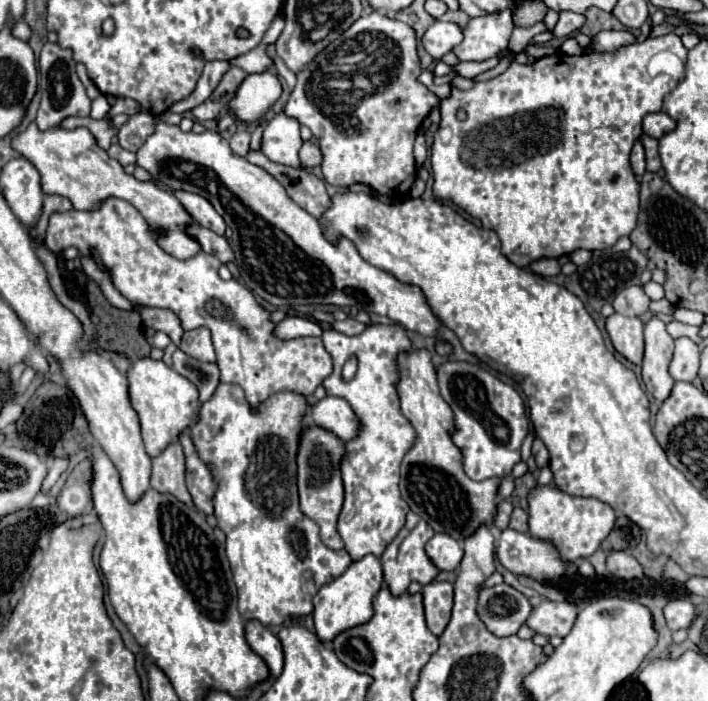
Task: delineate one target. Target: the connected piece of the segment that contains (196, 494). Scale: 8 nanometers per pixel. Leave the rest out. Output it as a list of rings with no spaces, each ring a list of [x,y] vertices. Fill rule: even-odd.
[[[188,433],[180,435],[180,443],[182,443],[184,453],[186,453],[186,485],[188,485],[188,491],[194,499],[194,505],[202,513],[208,515],[214,509],[212,497],[216,493],[216,479],[212,477],[212,469],[208,469],[208,465],[204,465],[204,461],[200,461]]]

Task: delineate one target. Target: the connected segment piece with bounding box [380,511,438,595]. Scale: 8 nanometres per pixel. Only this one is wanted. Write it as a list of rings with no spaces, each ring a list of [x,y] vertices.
[[[410,511],[408,517],[406,517],[406,525],[402,527],[400,535],[388,545],[388,549],[380,557],[382,559],[382,567],[384,567],[384,579],[386,579],[392,595],[404,593],[408,589],[410,581],[420,581],[422,585],[426,585],[426,583],[430,583],[436,577],[438,569],[434,567],[434,563],[424,553],[424,545],[432,539],[432,535],[434,535],[432,527],[422,517],[418,517],[416,513]]]

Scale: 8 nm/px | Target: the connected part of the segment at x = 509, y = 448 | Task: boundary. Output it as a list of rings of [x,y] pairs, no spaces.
[[[448,361],[440,365],[438,383],[444,401],[454,411],[456,433],[452,439],[462,451],[466,475],[476,481],[510,475],[512,467],[520,461],[520,447],[530,427],[524,399],[518,395],[518,391],[480,369],[476,363],[466,361]]]

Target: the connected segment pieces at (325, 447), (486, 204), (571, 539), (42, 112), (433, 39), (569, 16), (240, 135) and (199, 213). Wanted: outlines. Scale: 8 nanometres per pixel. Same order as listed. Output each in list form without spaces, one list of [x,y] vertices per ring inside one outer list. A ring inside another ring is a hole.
[[[310,425],[300,435],[298,445],[298,493],[300,493],[300,511],[318,523],[320,539],[330,549],[342,549],[342,539],[336,531],[338,513],[344,501],[344,485],[340,477],[340,461],[344,459],[344,441],[338,439],[328,429],[320,429],[318,425]]]
[[[674,33],[664,35],[664,37],[650,37],[646,41],[648,51],[644,53],[644,43],[632,43],[624,45],[624,49],[616,49],[616,53],[582,53],[582,55],[566,55],[566,53],[554,53],[542,59],[536,59],[530,65],[518,65],[510,63],[510,67],[490,79],[490,81],[480,81],[472,89],[458,89],[452,85],[452,91],[446,99],[440,101],[440,113],[442,113],[442,123],[440,129],[434,135],[432,143],[432,175],[434,175],[434,197],[442,201],[452,201],[456,207],[464,209],[468,215],[476,217],[482,221],[484,229],[492,229],[498,233],[502,241],[502,253],[518,267],[528,267],[532,261],[542,259],[542,257],[562,257],[562,253],[572,253],[576,249],[608,249],[612,247],[620,237],[630,235],[632,229],[636,229],[638,221],[638,211],[640,211],[640,183],[636,181],[636,175],[632,173],[632,167],[628,165],[628,153],[632,151],[634,141],[642,135],[642,119],[648,113],[658,113],[662,109],[664,97],[674,89],[678,81],[670,77],[650,77],[648,75],[648,61],[652,55],[668,49],[676,53],[682,61],[686,61],[688,51],[674,51]],[[458,109],[466,111],[466,119],[460,121],[456,117]]]
[[[536,485],[534,489],[530,489],[528,515],[530,515],[528,519],[530,535],[540,539],[550,539],[558,547],[562,559],[566,561],[590,557],[600,547],[600,543],[608,537],[616,521],[616,513],[610,505],[590,497],[568,495],[556,485]]]
[[[44,43],[38,63],[40,63],[40,89],[42,89],[42,101],[36,117],[38,129],[46,131],[54,125],[60,125],[60,121],[70,115],[86,117],[90,113],[90,97],[86,95],[86,89],[76,75],[76,63],[72,59],[72,53],[68,49],[60,49],[58,43]]]
[[[436,21],[426,33],[424,33],[424,47],[434,59],[442,59],[446,53],[450,53],[460,41],[464,39],[462,29],[456,23],[444,23]]]
[[[562,11],[562,13],[560,13],[560,21],[558,21],[556,27],[552,29],[552,33],[554,33],[554,37],[566,37],[566,35],[570,35],[572,31],[580,29],[582,23],[584,23],[584,15],[572,13],[572,11]]]
[[[236,131],[230,137],[230,149],[240,157],[246,157],[246,153],[250,151],[248,145],[250,145],[250,133],[248,131]]]
[[[176,191],[174,195],[184,205],[184,209],[192,215],[192,219],[196,223],[204,225],[206,229],[212,229],[218,235],[224,235],[224,229],[226,229],[224,219],[216,213],[216,209],[204,197],[188,193],[188,191]]]

